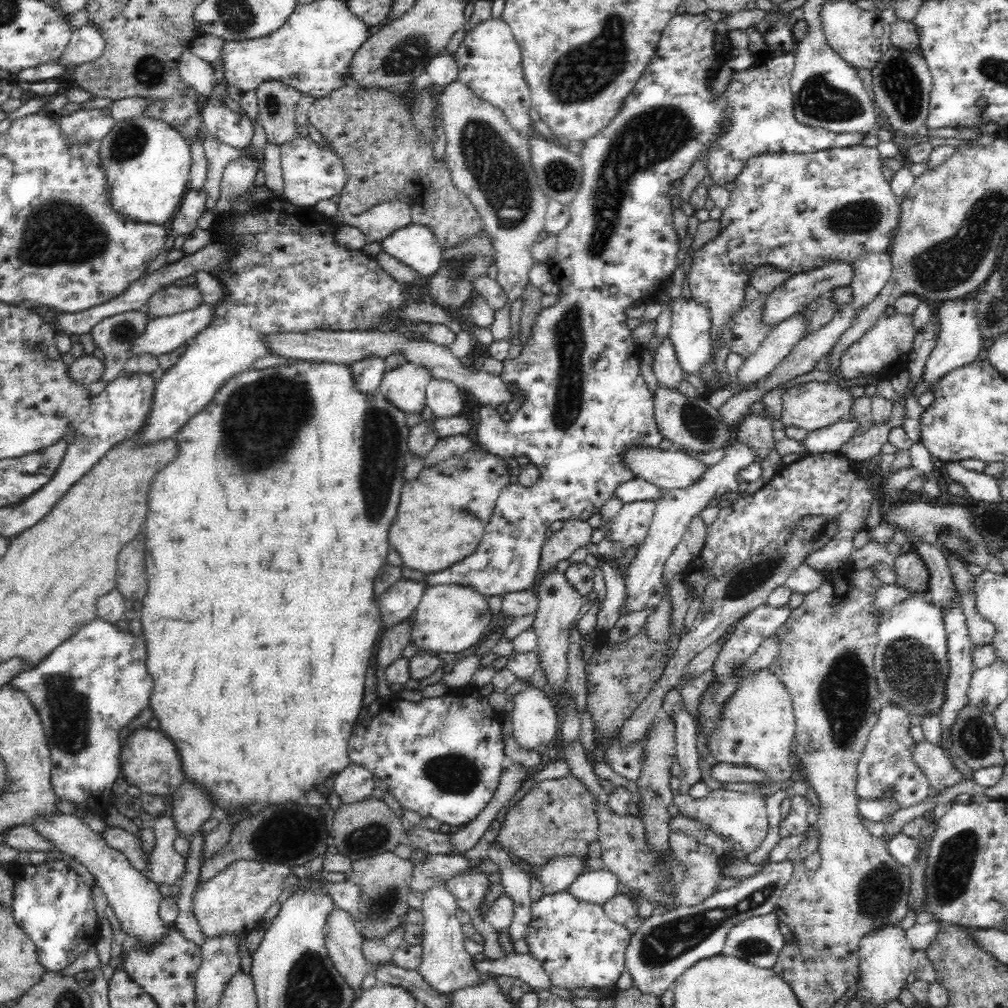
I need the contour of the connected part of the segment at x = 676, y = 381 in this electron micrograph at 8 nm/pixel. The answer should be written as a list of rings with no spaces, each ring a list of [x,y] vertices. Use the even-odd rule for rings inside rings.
[[[666,339],[657,349],[652,362],[657,383],[666,390],[678,390],[684,379],[680,364],[675,356],[673,344]]]

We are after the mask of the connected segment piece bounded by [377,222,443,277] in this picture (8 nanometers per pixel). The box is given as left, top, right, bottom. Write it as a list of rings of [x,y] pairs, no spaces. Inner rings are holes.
[[[411,222],[404,226],[404,228],[395,230],[390,236],[380,239],[377,243],[386,254],[394,256],[394,258],[418,271],[424,277],[436,274],[441,268],[443,248],[436,240],[432,230],[421,224]]]

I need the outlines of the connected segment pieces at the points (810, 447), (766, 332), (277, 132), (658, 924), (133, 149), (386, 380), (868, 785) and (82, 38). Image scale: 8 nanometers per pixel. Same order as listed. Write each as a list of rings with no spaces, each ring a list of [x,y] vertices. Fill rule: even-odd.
[[[856,418],[852,421],[836,422],[826,428],[807,432],[799,443],[805,446],[803,449],[808,455],[817,456],[823,452],[838,451],[844,443],[850,440],[856,427]]]
[[[750,284],[746,287],[746,296],[741,302],[741,307],[731,318],[729,347],[732,354],[740,354],[743,360],[750,358],[774,330],[774,325],[762,319],[764,304],[766,297]]]
[[[264,81],[255,88],[259,106],[259,123],[267,134],[268,143],[282,145],[297,135],[294,112],[300,93],[280,81]]]
[[[788,858],[780,862],[765,862],[759,871],[756,871],[754,875],[742,878],[737,886],[714,893],[710,898],[701,900],[698,904],[680,904],[663,915],[652,914],[643,918],[625,950],[625,970],[628,971],[632,979],[632,986],[645,993],[646,996],[656,996],[658,999],[661,999],[667,990],[673,988],[677,978],[682,976],[682,973],[687,968],[690,968],[700,960],[723,952],[728,931],[735,924],[753,916],[762,916],[774,912],[776,903],[786,889],[786,884],[790,882],[792,872],[794,872],[794,864],[796,862]]]
[[[140,115],[117,121],[99,142],[98,157],[110,192],[110,209],[140,224],[167,224],[189,182],[191,146],[162,120]]]
[[[405,362],[384,373],[379,389],[402,415],[421,415],[427,407],[426,389],[431,379],[421,365]]]
[[[894,703],[888,704],[886,712],[879,715],[878,722],[868,736],[866,751],[858,764],[858,782],[856,782],[858,798],[884,798],[892,795],[900,808],[906,808],[924,801],[929,796],[929,780],[912,763],[910,757],[910,748],[914,744],[907,733],[908,724],[910,724],[908,711],[898,705],[894,706]]]
[[[86,24],[76,31],[72,31],[70,42],[62,51],[60,56],[57,56],[55,62],[61,66],[72,67],[86,64],[96,60],[103,52],[106,46],[106,41],[99,33],[99,28]]]

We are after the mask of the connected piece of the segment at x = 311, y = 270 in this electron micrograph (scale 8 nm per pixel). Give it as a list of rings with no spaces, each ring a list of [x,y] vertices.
[[[282,196],[259,202],[257,207],[240,217],[220,216],[217,221],[214,220],[210,242],[235,248],[227,252],[226,262],[214,272],[213,277],[223,288],[222,297],[215,304],[208,304],[213,317],[204,329],[193,336],[194,343],[186,347],[174,366],[157,375],[151,414],[146,418],[142,432],[136,434],[138,438],[156,443],[174,437],[190,418],[207,408],[228,380],[232,380],[238,372],[253,370],[252,364],[256,360],[273,355],[270,347],[266,346],[266,338],[275,333],[314,330],[370,332],[395,320],[393,330],[400,334],[411,334],[428,342],[449,346],[455,334],[446,325],[406,317],[398,319],[388,313],[400,310],[406,304],[422,304],[426,294],[416,285],[398,283],[378,265],[376,258],[369,257],[362,249],[352,249],[338,241],[338,225],[338,220],[319,214],[316,206],[302,207]]]

